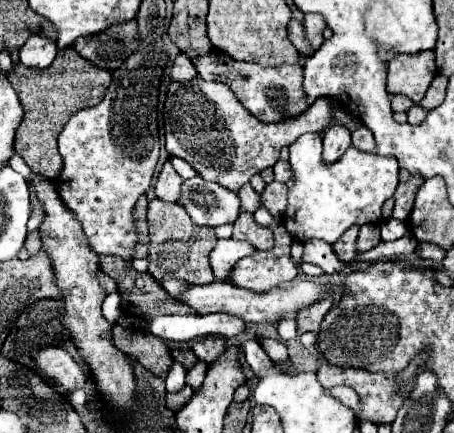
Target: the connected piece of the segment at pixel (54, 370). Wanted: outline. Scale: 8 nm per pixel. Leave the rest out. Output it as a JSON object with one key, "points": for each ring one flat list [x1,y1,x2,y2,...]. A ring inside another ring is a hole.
{"points":[[63,348,41,350,37,356,37,364,49,380,61,384,66,392,83,388,87,382,87,374,83,372,83,368]]}

